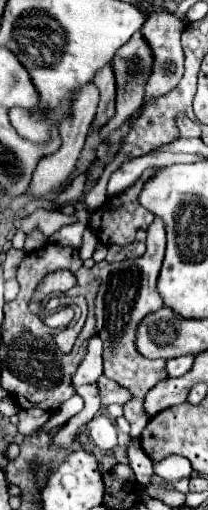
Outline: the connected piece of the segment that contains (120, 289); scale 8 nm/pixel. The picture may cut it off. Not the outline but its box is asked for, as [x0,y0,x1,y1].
[77,217,165,437]

